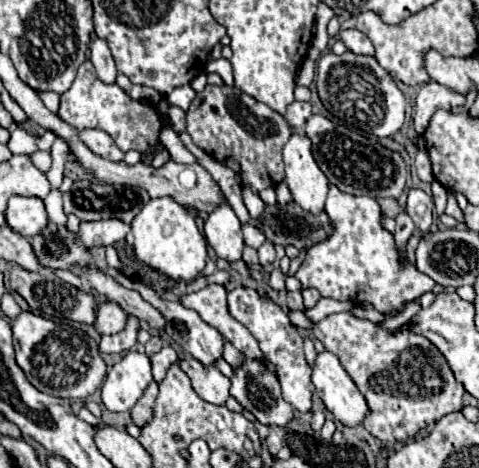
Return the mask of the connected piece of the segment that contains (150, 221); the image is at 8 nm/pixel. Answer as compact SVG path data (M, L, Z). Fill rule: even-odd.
M170 196L150 200L142 208L142 212L132 220L132 234L134 234L134 252L138 260L174 280L180 278L190 282L192 278L198 278L198 274L205 268L208 260L206 238L198 230L194 216Z

